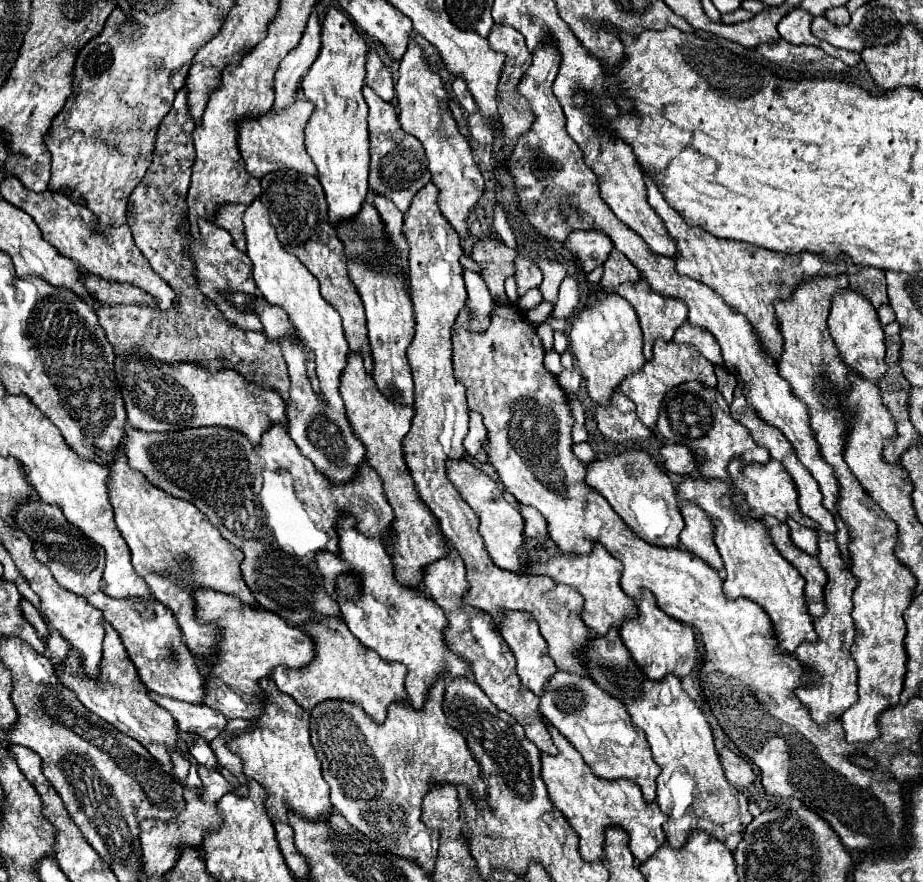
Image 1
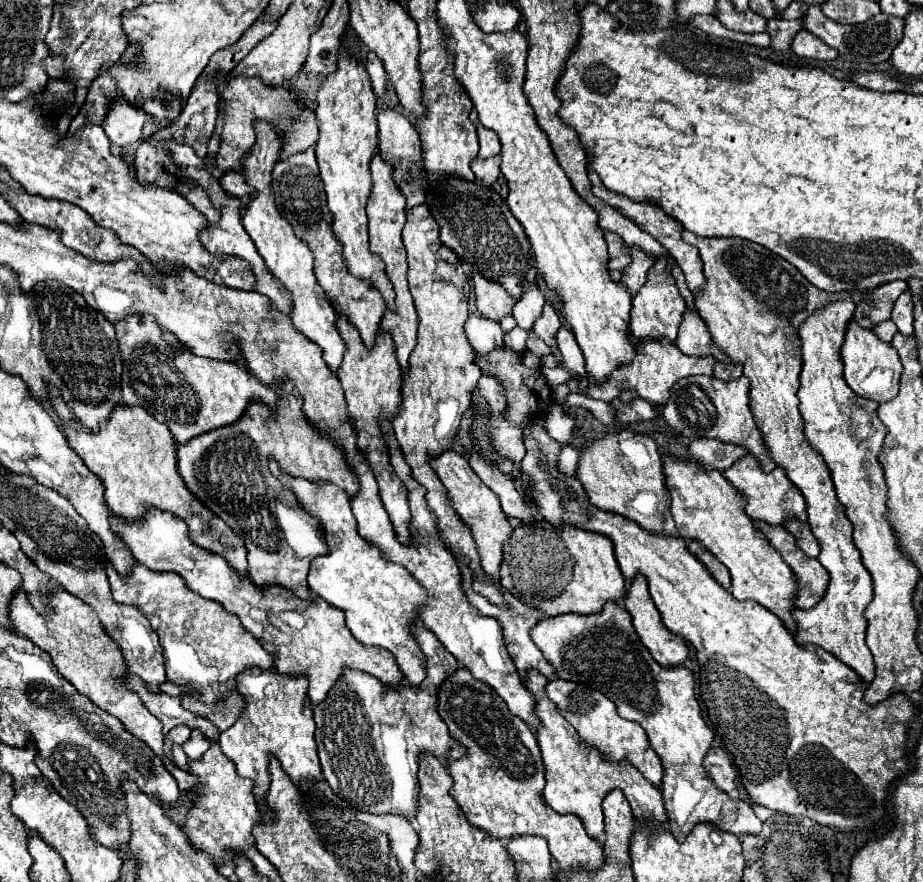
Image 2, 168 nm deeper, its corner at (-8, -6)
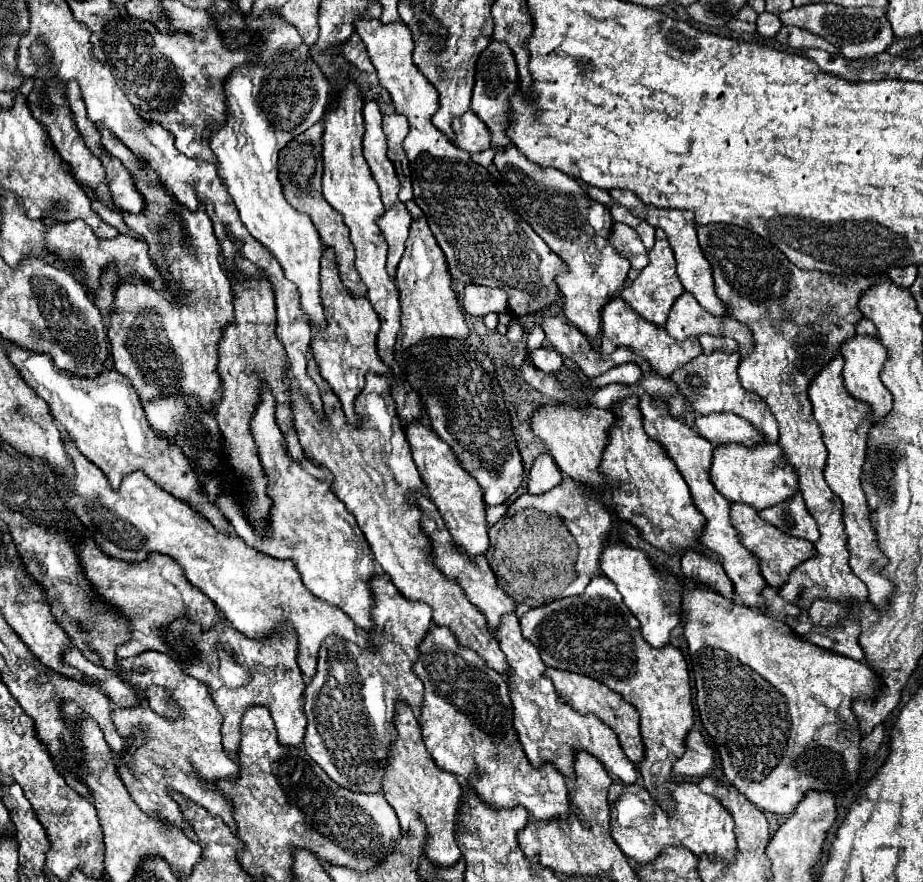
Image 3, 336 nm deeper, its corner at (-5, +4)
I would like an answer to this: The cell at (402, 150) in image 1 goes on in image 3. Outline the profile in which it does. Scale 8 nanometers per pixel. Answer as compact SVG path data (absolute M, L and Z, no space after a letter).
M388 114L382 120L382 130L388 138L388 158L392 160L398 180L400 180L400 200L408 202L412 198L412 180L410 180L410 164L402 150L402 140L408 134L408 120L400 114Z

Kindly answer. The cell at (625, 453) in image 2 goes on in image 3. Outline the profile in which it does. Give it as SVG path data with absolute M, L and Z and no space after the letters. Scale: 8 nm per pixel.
M546 404L532 414L532 432L542 440L548 454L558 464L560 472L566 476L580 480L594 490L608 490L602 474L598 472L600 458L606 446L606 436L610 426L616 422L616 416L610 410L602 410L596 406L570 406L570 404Z

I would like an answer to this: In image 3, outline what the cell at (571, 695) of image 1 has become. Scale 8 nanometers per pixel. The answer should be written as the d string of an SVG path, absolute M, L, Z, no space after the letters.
M548 668L544 672L546 678L550 678L554 682L554 686L558 688L560 696L566 698L568 704L572 704L572 708L576 708L578 712L594 712L606 726L610 726L614 730L614 734L620 740L620 746L624 750L624 754L632 760L632 762L642 762L642 752L644 752L644 744L642 744L642 736L640 736L640 716L634 710L632 704L628 704L626 700L622 700L620 694L616 694L614 690L606 688L606 684L584 676L584 674L576 674L576 672L566 672L566 670L556 670L556 668Z

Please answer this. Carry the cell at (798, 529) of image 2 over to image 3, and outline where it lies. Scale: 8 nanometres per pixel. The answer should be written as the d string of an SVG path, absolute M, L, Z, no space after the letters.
M796 492L794 496L790 496L790 500L784 500L782 504L764 508L758 514L762 520L766 520L768 524L774 524L776 528L780 528L790 536L804 538L808 542L816 542L820 536L816 528L816 520L806 510L806 504L800 492Z

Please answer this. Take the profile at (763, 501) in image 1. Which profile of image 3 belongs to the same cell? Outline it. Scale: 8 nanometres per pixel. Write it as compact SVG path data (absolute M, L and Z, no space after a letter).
M724 444L714 446L712 466L710 466L710 482L714 488L730 502L744 502L754 510L768 508L772 504L780 504L790 498L798 490L798 476L794 468L784 458L778 444L758 444L746 448L742 444Z

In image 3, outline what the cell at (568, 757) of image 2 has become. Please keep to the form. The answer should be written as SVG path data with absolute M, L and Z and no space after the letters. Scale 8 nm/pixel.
M516 610L502 616L500 626L494 630L494 638L500 644L500 650L506 654L510 670L506 672L506 682L512 700L512 724L518 732L518 740L534 768L540 768L544 762L554 764L564 776L574 776L574 750L586 750L598 758L606 770L616 774L624 784L634 784L638 770L634 762L622 752L616 734L594 714L580 714L570 708L556 692L556 686L544 678L544 662L534 644L530 644L518 626Z

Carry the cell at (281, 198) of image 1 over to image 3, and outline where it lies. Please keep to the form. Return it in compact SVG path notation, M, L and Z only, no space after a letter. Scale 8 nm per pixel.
M316 122L312 128L290 140L282 150L280 150L280 182L284 186L284 196L286 200L300 212L310 214L314 226L320 232L322 244L332 246L336 252L336 262L340 266L340 278L344 286L354 294L354 296L366 296L366 286L362 284L356 268L354 268L354 248L348 238L348 228L342 220L342 216L326 202L326 198L320 192L320 180L322 180L322 122Z

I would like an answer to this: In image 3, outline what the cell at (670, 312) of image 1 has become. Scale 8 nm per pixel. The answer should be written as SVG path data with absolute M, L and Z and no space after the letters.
M656 230L656 242L654 242L654 248L648 252L648 256L650 256L648 266L640 272L640 276L634 282L626 284L620 294L632 306L632 310L636 310L644 320L648 320L656 326L664 326L666 318L668 318L668 310L672 308L674 300L684 292L684 288L676 276L674 252L670 250L670 244L662 230Z

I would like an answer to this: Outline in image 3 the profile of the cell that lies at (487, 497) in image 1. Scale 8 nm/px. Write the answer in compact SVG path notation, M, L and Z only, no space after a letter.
M420 420L406 424L404 434L412 450L412 460L426 486L428 498L436 504L438 512L442 514L444 524L452 534L454 542L462 546L470 556L484 554L490 546L490 540L488 540L488 524L484 518L486 506L482 498L482 488L474 478L466 476L466 470L462 470L462 466L458 464L452 448L446 442L442 442L434 432L430 432L430 428L424 426Z

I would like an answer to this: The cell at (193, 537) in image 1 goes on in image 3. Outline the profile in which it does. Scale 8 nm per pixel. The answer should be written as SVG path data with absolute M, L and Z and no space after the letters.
M2 340L2 346L10 362L20 370L24 382L34 388L42 400L46 400L54 420L74 438L80 452L108 476L112 488L118 488L126 474L142 470L156 484L162 484L162 488L172 496L188 502L196 512L204 514L214 524L214 528L226 534L234 532L230 522L222 516L220 508L202 496L198 476L192 472L190 462L184 458L178 446L154 434L146 422L142 402L126 376L114 370L104 370L96 378L80 378L72 372L62 372L56 368L50 354L30 352L10 340Z

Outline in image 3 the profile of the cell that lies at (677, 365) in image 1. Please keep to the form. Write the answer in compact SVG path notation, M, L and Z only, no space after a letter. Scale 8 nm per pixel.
M614 296L614 300L608 302L602 310L602 344L600 344L600 350L604 354L610 354L618 346L628 346L634 352L638 352L640 356L644 356L650 362L650 366L662 376L670 376L676 368L684 366L686 362L690 362L692 358L696 358L702 352L702 346L700 346L696 336L690 336L684 342L678 342L672 336L668 336L668 332L664 328L650 324L648 320L642 320L620 296Z

